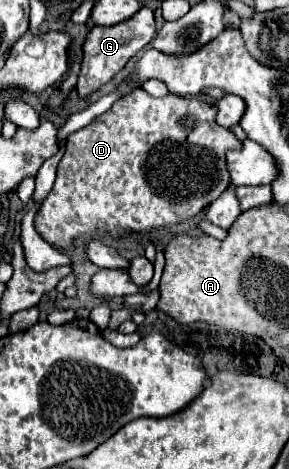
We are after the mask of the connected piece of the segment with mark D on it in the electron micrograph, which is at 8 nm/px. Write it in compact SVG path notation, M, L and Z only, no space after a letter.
M138 88L66 138L66 152L58 166L52 194L42 202L38 218L34 220L36 232L46 242L66 248L78 234L150 232L152 228L190 220L230 186L226 152L236 150L240 144L242 142L228 128L216 124L214 104L174 94L154 98Z

